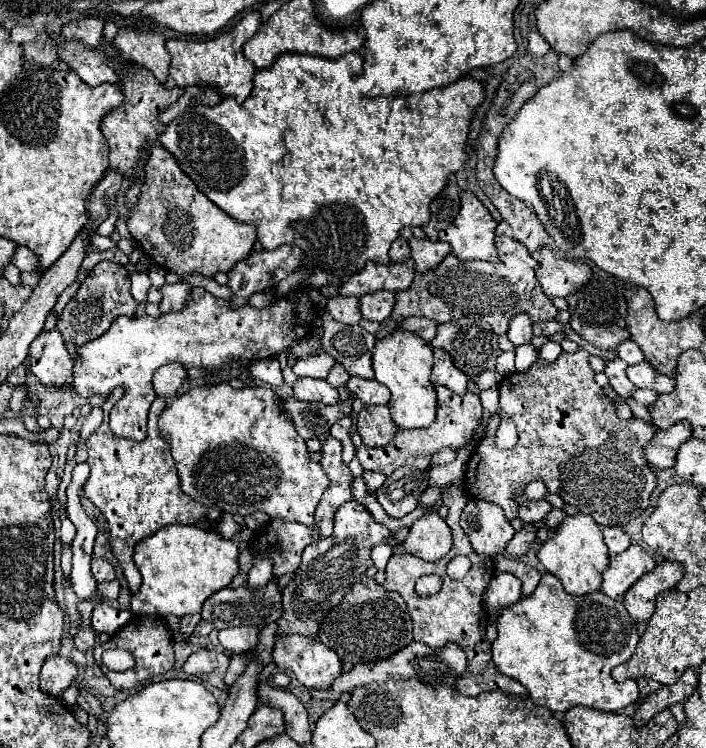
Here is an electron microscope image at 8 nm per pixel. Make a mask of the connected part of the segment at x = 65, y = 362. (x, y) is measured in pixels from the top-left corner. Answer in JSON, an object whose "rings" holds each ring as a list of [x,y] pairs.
{"rings":[[[57,329],[41,333],[29,349],[31,371],[47,387],[61,391],[73,389],[73,359],[65,349]]]}

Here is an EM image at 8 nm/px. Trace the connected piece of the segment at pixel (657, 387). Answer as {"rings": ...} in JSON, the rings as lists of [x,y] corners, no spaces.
{"rings":[[[649,363],[631,365],[627,369],[627,377],[633,381],[633,385],[637,385],[641,389],[651,389],[655,393],[671,393],[675,389],[675,379],[659,373]]]}

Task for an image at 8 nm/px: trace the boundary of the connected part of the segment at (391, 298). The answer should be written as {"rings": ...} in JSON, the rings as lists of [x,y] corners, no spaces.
{"rings":[[[381,289],[377,293],[367,293],[359,299],[361,315],[363,315],[363,319],[381,323],[391,315],[391,311],[395,307],[395,301],[397,301],[395,295],[391,291],[385,291],[385,289]]]}

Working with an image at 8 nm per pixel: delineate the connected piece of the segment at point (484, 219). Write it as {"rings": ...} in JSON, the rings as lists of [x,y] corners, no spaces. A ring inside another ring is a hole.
{"rings":[[[461,191],[461,211],[453,221],[453,227],[439,233],[439,239],[451,243],[455,257],[461,261],[483,259],[495,263],[495,227],[497,221],[487,207],[471,191]]]}

